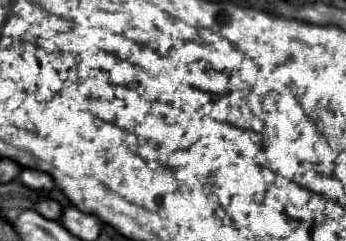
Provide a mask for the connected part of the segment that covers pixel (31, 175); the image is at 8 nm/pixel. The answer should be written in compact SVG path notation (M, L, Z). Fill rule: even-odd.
M21 168L21 174L19 174L19 180L31 188L31 190L45 190L45 192L51 192L55 182L49 174L43 174L41 170L33 170L33 168Z

